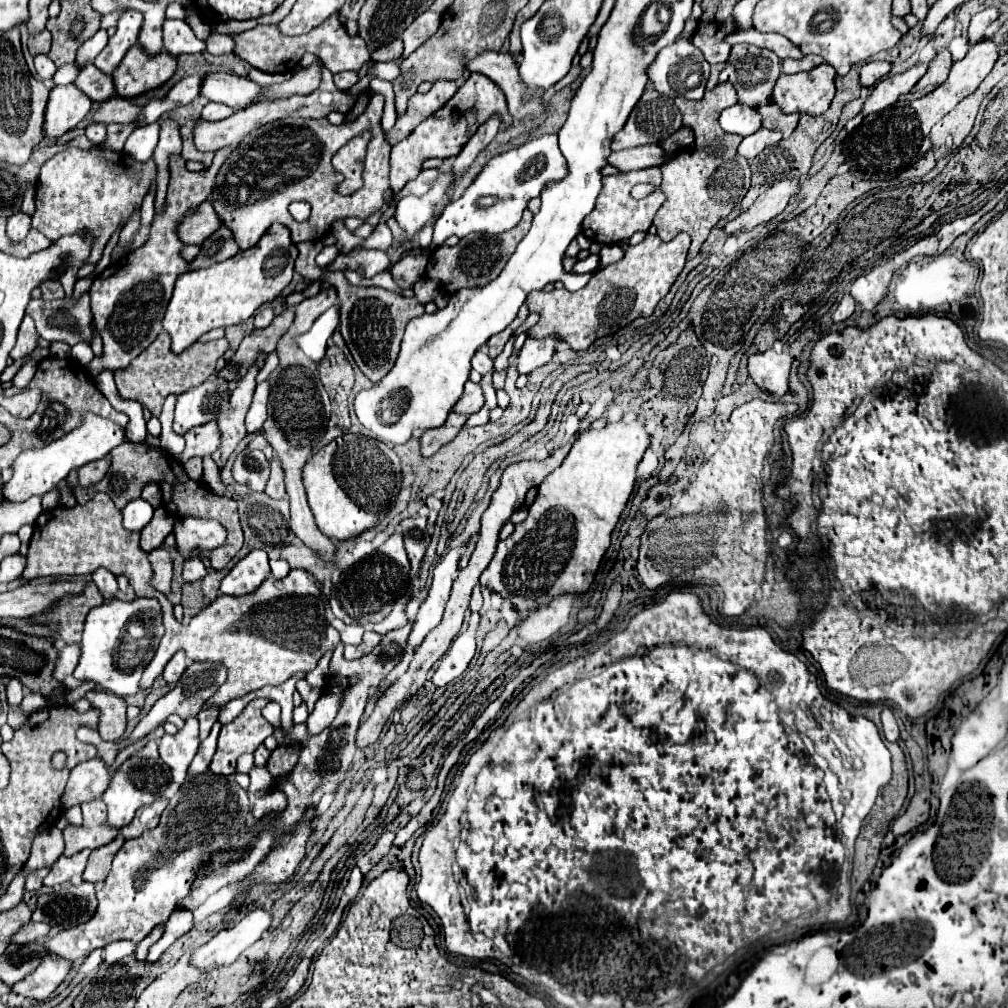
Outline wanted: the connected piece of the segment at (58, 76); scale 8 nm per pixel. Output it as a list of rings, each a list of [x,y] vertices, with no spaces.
[[[67,64],[67,66],[61,66],[61,68],[55,72],[53,80],[55,80],[55,84],[71,84],[77,72],[79,72],[79,70],[77,70],[73,64]]]

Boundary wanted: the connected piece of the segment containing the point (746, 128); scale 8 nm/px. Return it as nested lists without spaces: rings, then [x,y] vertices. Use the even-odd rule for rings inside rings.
[[[735,104],[721,112],[719,124],[725,132],[749,136],[761,128],[761,114],[757,114],[757,110],[753,106]]]

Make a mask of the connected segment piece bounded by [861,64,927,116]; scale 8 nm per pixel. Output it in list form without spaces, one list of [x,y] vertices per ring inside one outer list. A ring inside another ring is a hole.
[[[915,64],[913,68],[909,68],[901,74],[887,76],[887,78],[879,80],[877,86],[873,88],[871,96],[863,104],[861,116],[869,116],[869,114],[875,114],[879,110],[885,110],[885,108],[893,106],[901,94],[911,92],[911,88],[925,74],[925,70],[927,70],[927,64]]]

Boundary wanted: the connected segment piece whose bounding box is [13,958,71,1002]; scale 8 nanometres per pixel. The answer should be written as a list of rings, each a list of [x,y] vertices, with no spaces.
[[[45,958],[31,974],[13,984],[13,992],[31,1000],[47,1000],[69,974],[71,962],[65,958]]]

